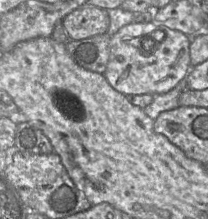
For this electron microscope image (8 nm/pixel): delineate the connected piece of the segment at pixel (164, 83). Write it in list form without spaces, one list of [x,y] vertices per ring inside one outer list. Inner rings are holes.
[[[155,21],[125,25],[110,37],[109,59],[103,75],[112,88],[126,96],[167,93],[185,79],[191,69],[190,41],[191,37],[183,32]],[[154,32],[162,32],[164,38],[152,53],[144,53],[139,43],[146,36],[154,36]]]

